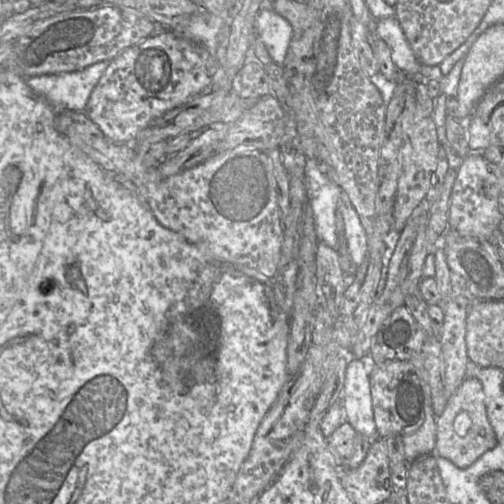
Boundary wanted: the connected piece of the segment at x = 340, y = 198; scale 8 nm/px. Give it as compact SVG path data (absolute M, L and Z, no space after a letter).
M318 159L306 160L304 174L318 240L337 252L340 246L347 246L353 262L359 266L367 252L367 235L348 194L329 178Z

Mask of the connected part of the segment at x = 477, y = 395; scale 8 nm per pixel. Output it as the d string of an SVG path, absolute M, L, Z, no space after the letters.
M466 377L449 398L443 412L436 417L434 454L465 469L496 444L497 438L486 413L482 384L477 378Z

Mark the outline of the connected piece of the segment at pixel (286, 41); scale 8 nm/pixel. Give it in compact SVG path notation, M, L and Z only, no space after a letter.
M270 1L259 11L255 30L256 36L263 42L273 61L283 65L294 30L287 19L273 10Z

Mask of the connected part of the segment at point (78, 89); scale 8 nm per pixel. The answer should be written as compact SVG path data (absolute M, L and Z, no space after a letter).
M108 60L100 61L80 70L33 76L25 80L27 85L48 104L50 104L56 113L57 111L83 112L93 89L99 82L109 64L110 61Z

